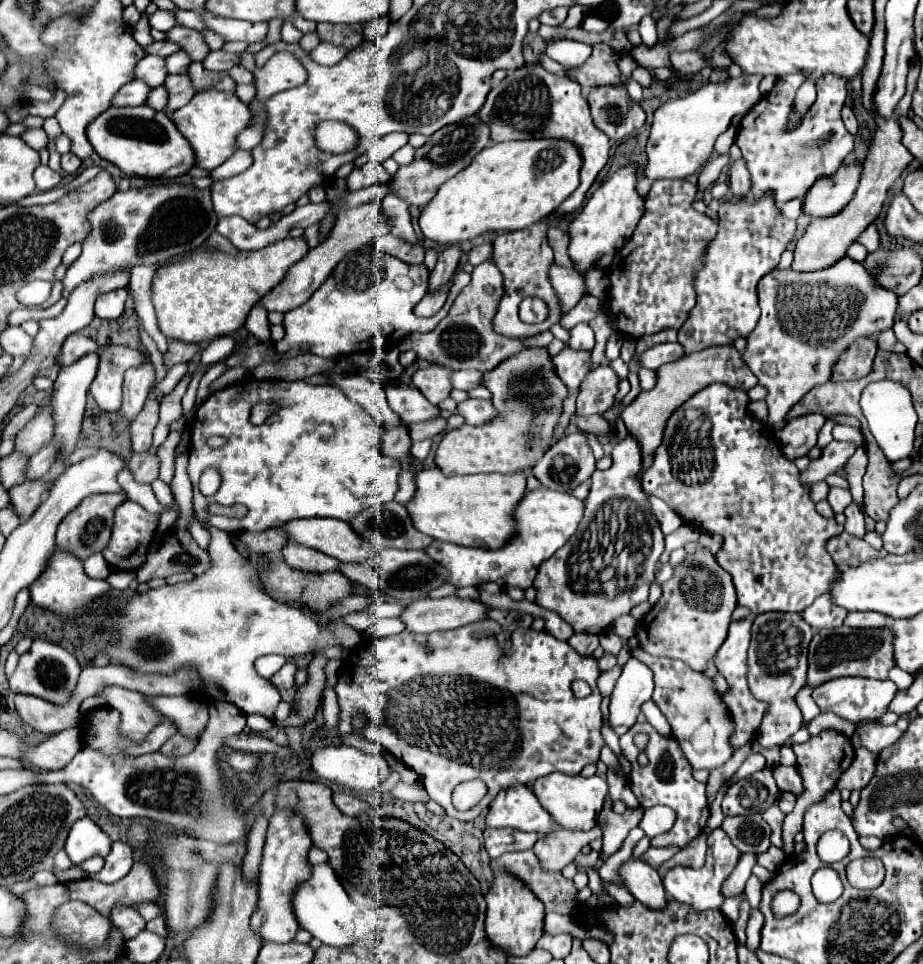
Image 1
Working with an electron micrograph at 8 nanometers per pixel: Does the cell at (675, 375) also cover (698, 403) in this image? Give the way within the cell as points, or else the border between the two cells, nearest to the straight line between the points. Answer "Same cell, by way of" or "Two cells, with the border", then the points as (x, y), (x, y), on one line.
Two cells, with the border (666, 426), (669, 416), (680, 405), (683, 405), (684, 401), (687, 401), (693, 394), (700, 392), (705, 386), (720, 382), (735, 388)

